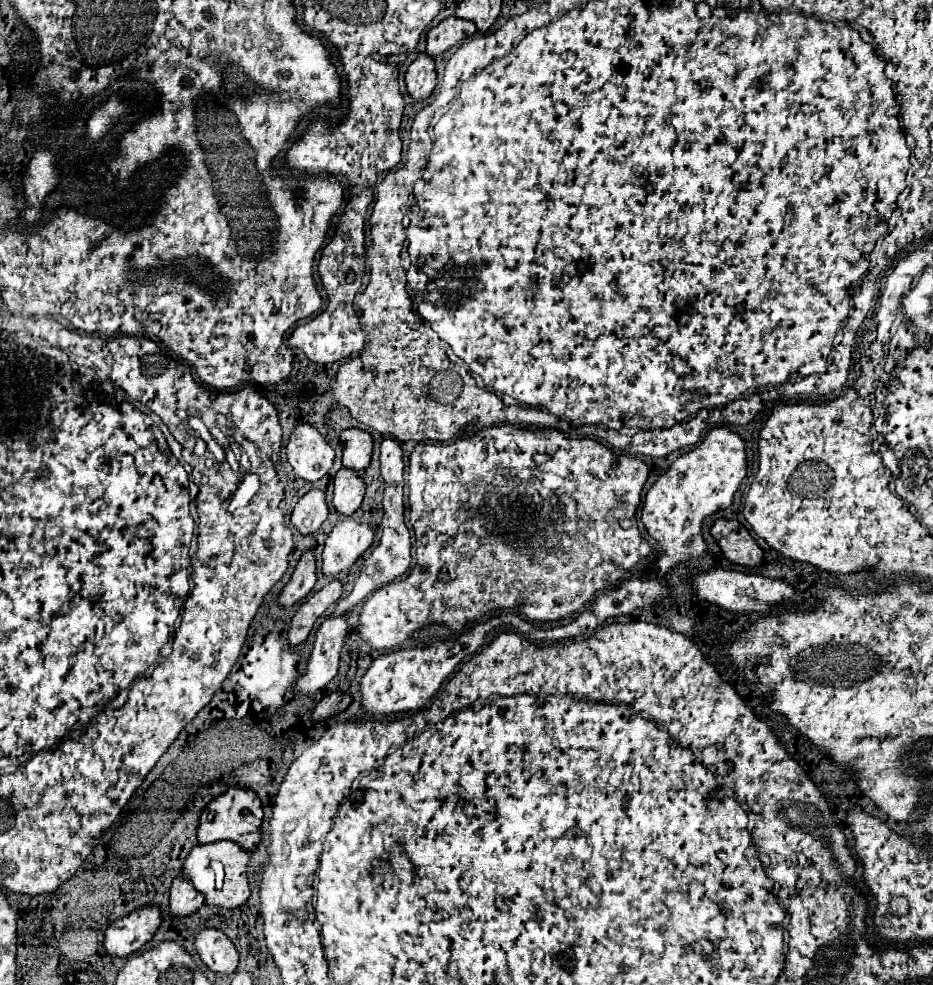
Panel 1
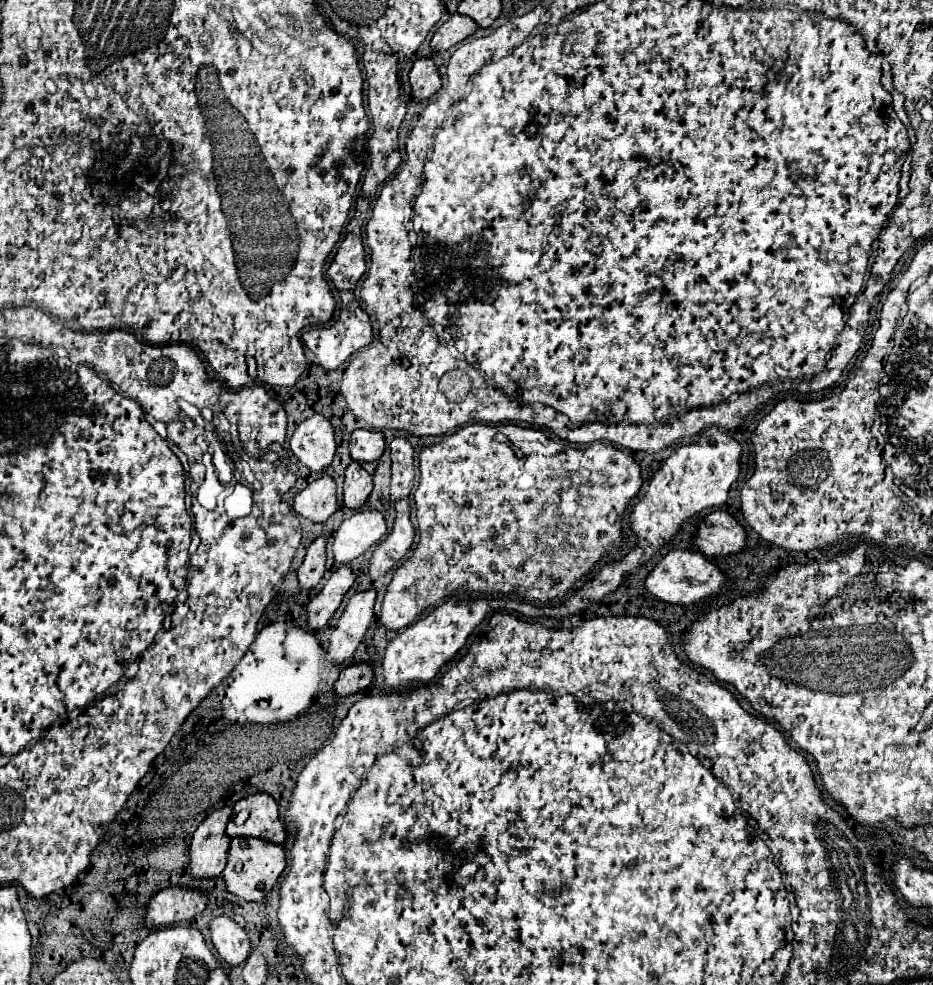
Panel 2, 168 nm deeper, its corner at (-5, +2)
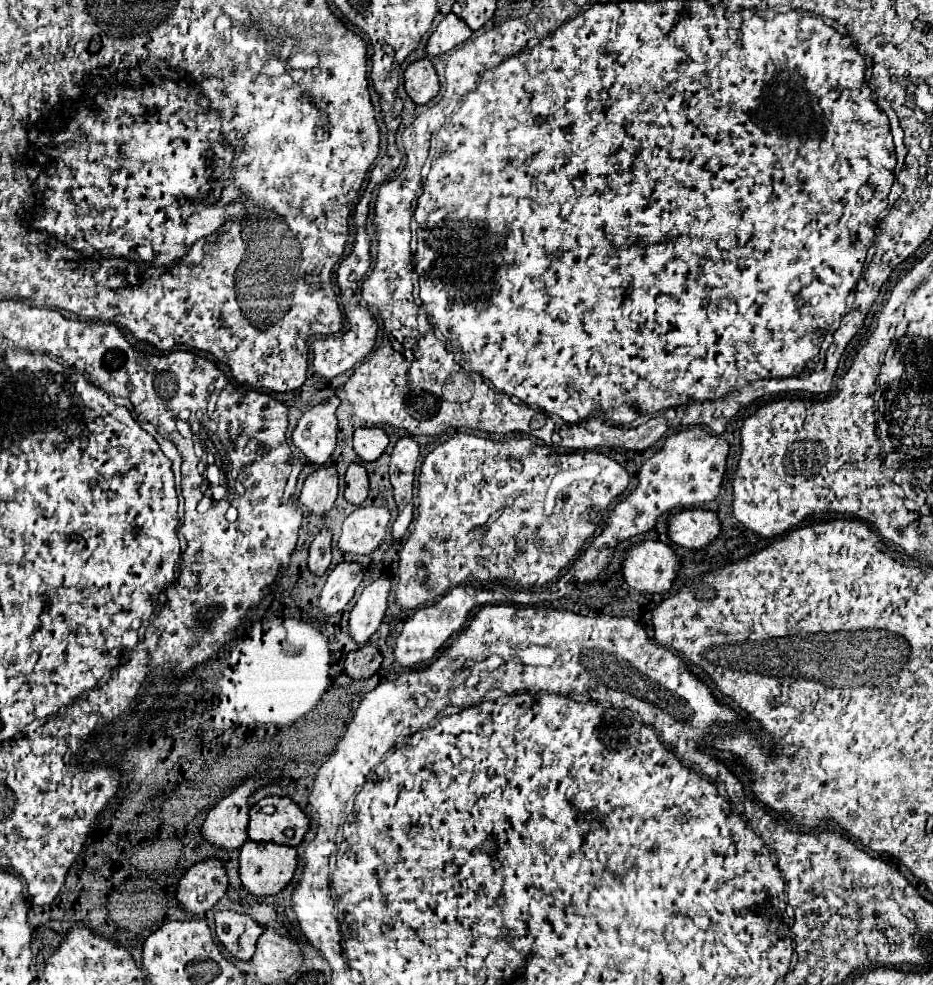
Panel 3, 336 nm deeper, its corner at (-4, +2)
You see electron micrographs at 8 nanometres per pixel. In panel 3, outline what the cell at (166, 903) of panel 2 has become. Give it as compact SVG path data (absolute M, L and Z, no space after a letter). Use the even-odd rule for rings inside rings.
M220 858L196 862L180 880L178 902L190 914L208 912L228 890L228 876Z

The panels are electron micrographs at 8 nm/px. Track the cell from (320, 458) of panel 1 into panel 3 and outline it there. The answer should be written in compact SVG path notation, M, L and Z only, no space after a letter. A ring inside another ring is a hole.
M332 396L326 402L310 408L308 412L302 414L296 430L292 432L294 444L316 466L326 464L336 448L336 432L338 432L336 408L338 404L340 404L340 398Z

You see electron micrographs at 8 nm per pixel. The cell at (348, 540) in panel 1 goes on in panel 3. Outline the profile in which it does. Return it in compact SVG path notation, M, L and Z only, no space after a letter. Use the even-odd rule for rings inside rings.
M362 506L342 524L338 548L350 554L370 554L386 538L390 510L384 506Z

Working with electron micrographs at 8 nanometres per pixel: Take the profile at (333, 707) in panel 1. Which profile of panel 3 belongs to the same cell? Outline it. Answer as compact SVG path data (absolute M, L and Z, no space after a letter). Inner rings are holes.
M364 644L346 656L346 672L350 678L364 680L378 672L382 662L382 654L374 644Z

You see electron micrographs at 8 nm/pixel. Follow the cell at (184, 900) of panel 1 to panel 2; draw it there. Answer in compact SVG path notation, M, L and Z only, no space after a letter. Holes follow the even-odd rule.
M231 808L215 810L207 816L193 834L189 846L189 874L195 880L215 880L227 862L229 836L225 834L225 826L231 820Z

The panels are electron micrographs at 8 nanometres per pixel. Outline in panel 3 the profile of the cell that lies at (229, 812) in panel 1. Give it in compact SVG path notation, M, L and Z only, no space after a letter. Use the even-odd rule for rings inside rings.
M268 796L250 810L248 838L254 842L274 842L298 846L310 828L310 818L290 798Z

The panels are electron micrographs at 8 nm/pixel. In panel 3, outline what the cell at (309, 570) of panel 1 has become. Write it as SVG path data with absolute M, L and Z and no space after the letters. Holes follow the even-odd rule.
M320 530L310 544L310 558L308 558L308 568L316 574L322 576L332 560L330 554L330 542L332 542L332 532L330 530Z

